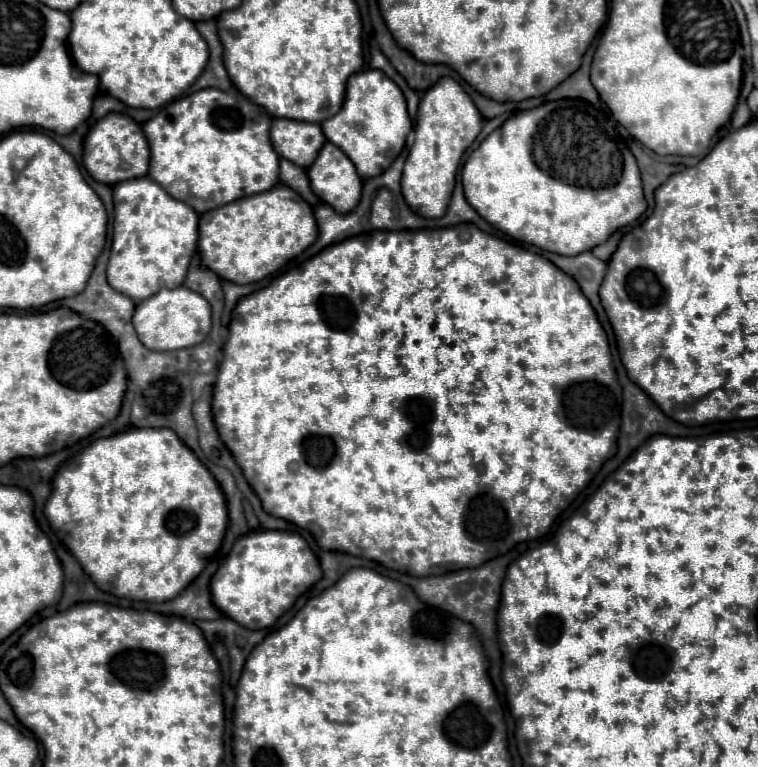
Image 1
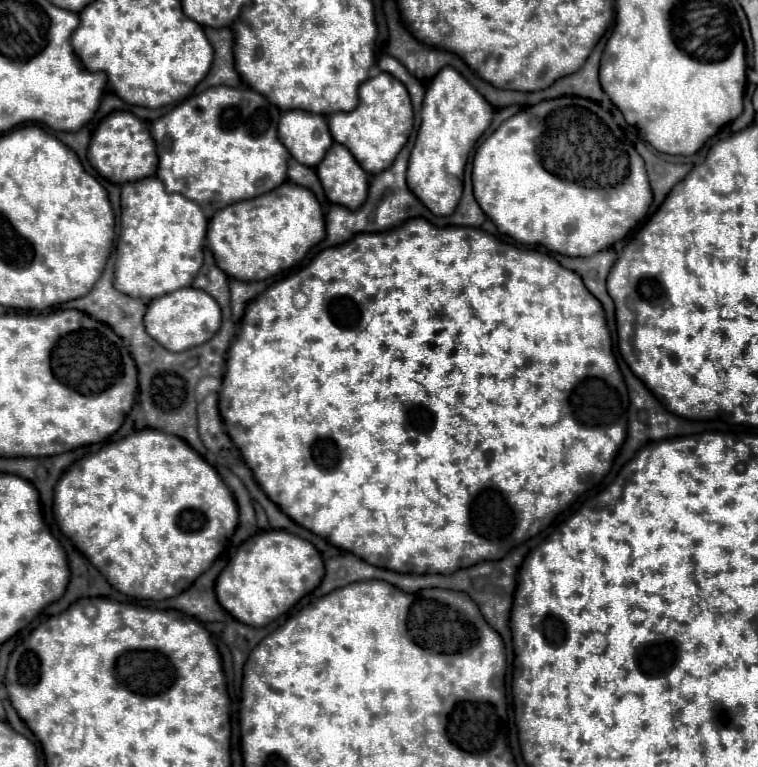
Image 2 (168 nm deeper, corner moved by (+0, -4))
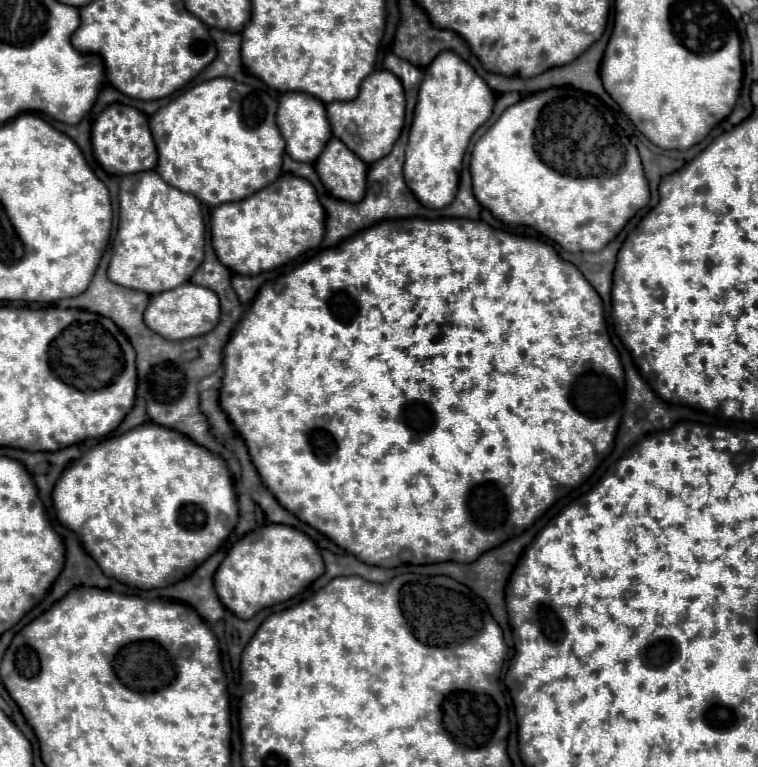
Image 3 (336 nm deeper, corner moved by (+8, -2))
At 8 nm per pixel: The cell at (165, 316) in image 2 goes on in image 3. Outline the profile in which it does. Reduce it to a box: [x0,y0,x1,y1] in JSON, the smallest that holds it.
[144,282,220,340]

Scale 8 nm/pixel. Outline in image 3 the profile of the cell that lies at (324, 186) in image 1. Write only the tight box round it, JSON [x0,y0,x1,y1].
[316,138,368,202]

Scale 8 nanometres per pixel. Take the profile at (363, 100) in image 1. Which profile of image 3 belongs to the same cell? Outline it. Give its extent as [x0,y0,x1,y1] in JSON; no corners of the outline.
[328,70,406,164]

